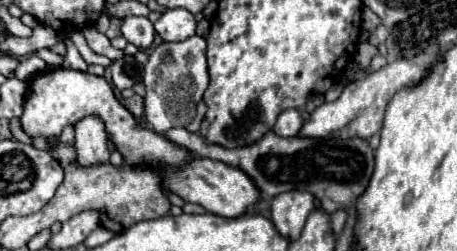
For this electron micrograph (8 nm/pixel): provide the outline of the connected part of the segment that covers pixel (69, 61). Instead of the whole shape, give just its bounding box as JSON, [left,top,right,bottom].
[64,37,88,71]

